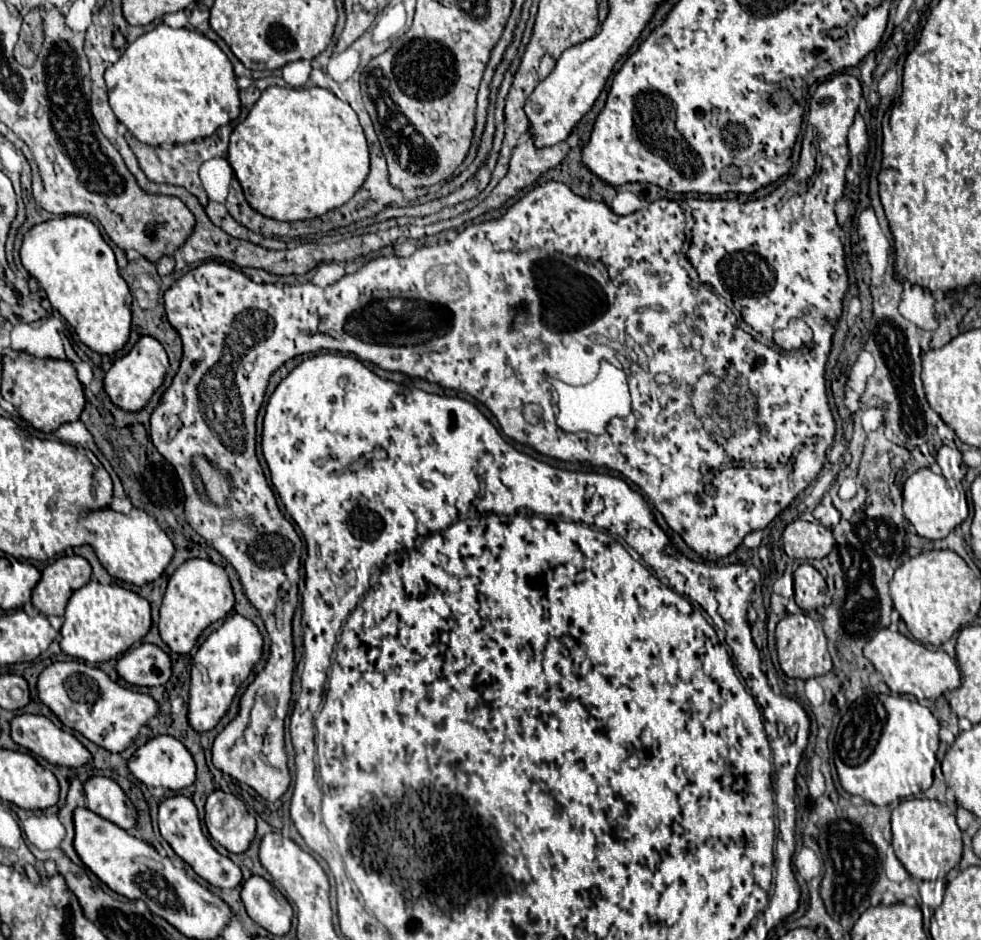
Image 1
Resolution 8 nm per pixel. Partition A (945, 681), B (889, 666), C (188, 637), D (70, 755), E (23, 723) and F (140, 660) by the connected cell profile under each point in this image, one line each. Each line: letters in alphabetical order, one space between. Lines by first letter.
A B
C
D E
F

